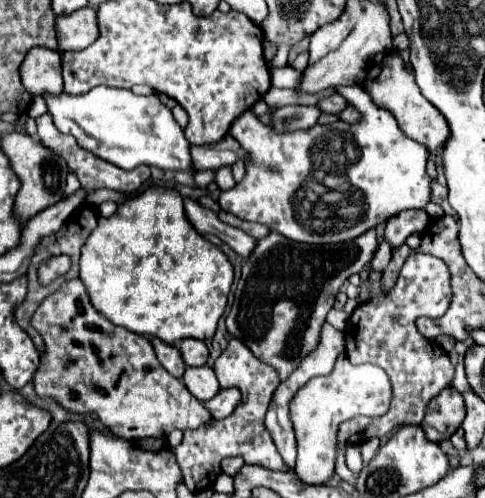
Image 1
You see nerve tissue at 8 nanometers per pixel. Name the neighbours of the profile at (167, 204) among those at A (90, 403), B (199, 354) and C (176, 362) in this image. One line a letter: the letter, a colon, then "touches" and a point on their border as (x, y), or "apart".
A: touches (104, 316)
B: touches (191, 338)
C: touches (163, 341)

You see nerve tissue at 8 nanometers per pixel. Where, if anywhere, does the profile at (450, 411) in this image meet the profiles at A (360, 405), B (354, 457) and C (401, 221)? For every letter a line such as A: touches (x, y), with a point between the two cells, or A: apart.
A: apart
B: apart
C: apart

